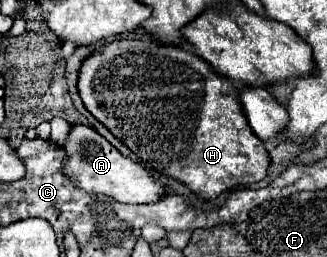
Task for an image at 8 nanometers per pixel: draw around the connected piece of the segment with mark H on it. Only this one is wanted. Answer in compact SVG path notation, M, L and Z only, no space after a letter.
M149 38L115 40L95 48L83 60L77 90L85 108L131 152L135 152L145 166L153 166L159 174L181 180L199 198L213 200L231 188L261 182L267 176L269 152L263 140L253 134L247 116L243 114L239 100L243 86L221 76L207 78L203 70L197 70L197 64L207 62L185 48L161 46Z

